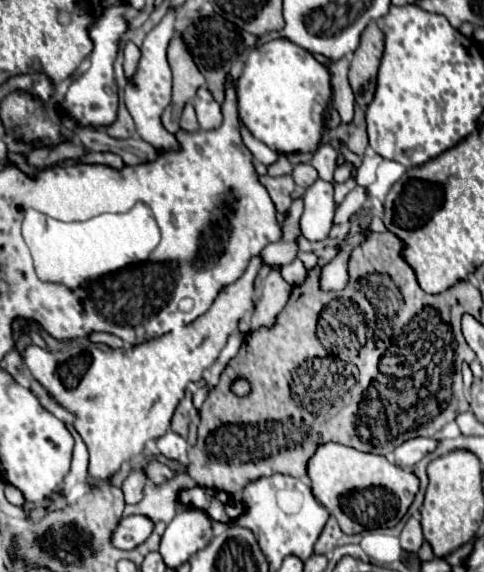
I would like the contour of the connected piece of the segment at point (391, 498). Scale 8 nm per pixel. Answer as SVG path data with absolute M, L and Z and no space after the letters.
M325 443L323 447L319 447L315 451L315 455L311 457L311 463L309 463L309 477L313 483L315 497L335 515L335 519L339 521L339 527L349 535L361 533L367 529L395 527L403 519L403 515L407 513L409 505L413 503L413 499L419 491L419 477L413 471L407 471L407 469L399 467L397 463L391 463L383 455L363 453L363 451L357 451L353 447L345 447L339 443Z

